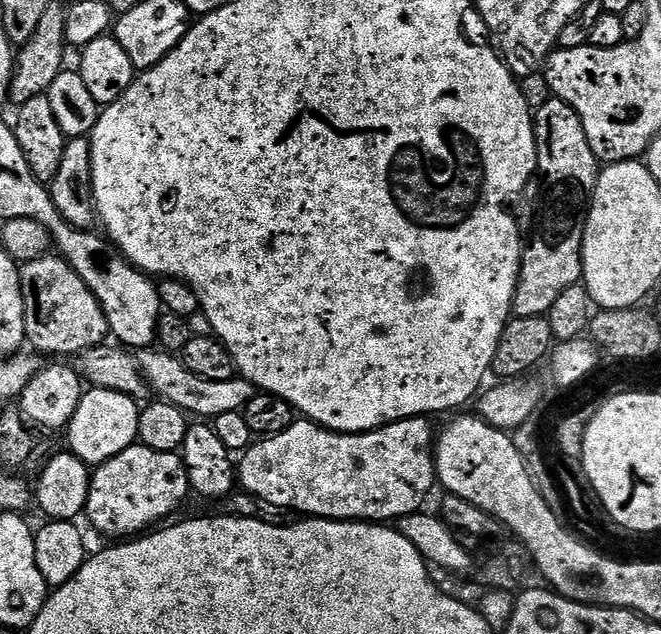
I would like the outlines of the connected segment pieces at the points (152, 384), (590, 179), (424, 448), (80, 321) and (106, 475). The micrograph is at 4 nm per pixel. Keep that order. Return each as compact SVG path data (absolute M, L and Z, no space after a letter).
M163 350L141 351L138 356L138 367L149 389L153 393L157 392L155 395L159 399L178 406L192 418L215 418L218 415L227 414L234 409L234 405L246 405L258 394L257 388L250 383L245 383L244 389L236 388L232 392L234 384L231 380L206 382L206 378L198 378L198 374L190 374L190 370L186 370L183 359Z
M555 98L546 102L546 106L535 109L532 121L536 139L536 166L539 175L544 175L544 197L540 200L540 213L536 216L536 225L532 228L532 237L527 237L520 254L520 277L516 283L516 293L512 299L512 310L516 316L534 318L547 316L555 300L570 290L570 286L581 283L584 274L584 223L588 217L588 206L592 203L592 192L596 188L596 179L600 176L601 165L594 150L586 138L586 130L578 114L566 102Z
M412 416L408 420L399 420L398 422L394 422L393 424L386 424L384 425L383 428L375 428L373 432L332 432L329 428L322 427L321 424L313 424L312 421L307 418L300 418L300 419L297 419L286 430L282 430L282 434L278 434L277 436L270 436L267 438L257 439L255 443L253 443L251 447L248 448L248 450L245 451L243 455L239 457L238 484L239 484L239 487L243 489L245 493L256 496L257 498L261 499L262 502L270 502L271 505L284 507L287 509L289 513L292 513L292 514L294 514L294 512L300 512L296 514L299 514L301 517L304 517L304 518L315 518L318 520L355 520L357 522L398 522L404 516L409 516L410 514L414 514L415 512L421 511L421 509L425 507L424 499L427 498L428 491L431 490L432 484L434 488L434 485L437 483L436 457L434 455L434 428L432 432L432 424L431 424L432 422L433 421L431 419L428 419L422 416Z
M49 254L20 269L24 317L26 318L26 340L33 344L37 353L50 358L66 358L99 348L109 339L106 314L94 298L90 286L78 278L78 274L59 255Z
M139 442L132 444L122 454L110 458L91 473L88 481L88 501L84 512L88 520L104 536L112 538L136 538L149 530L155 529L161 522L167 521L171 512L180 508L180 503L190 496L188 471L180 452L163 452L150 450Z

